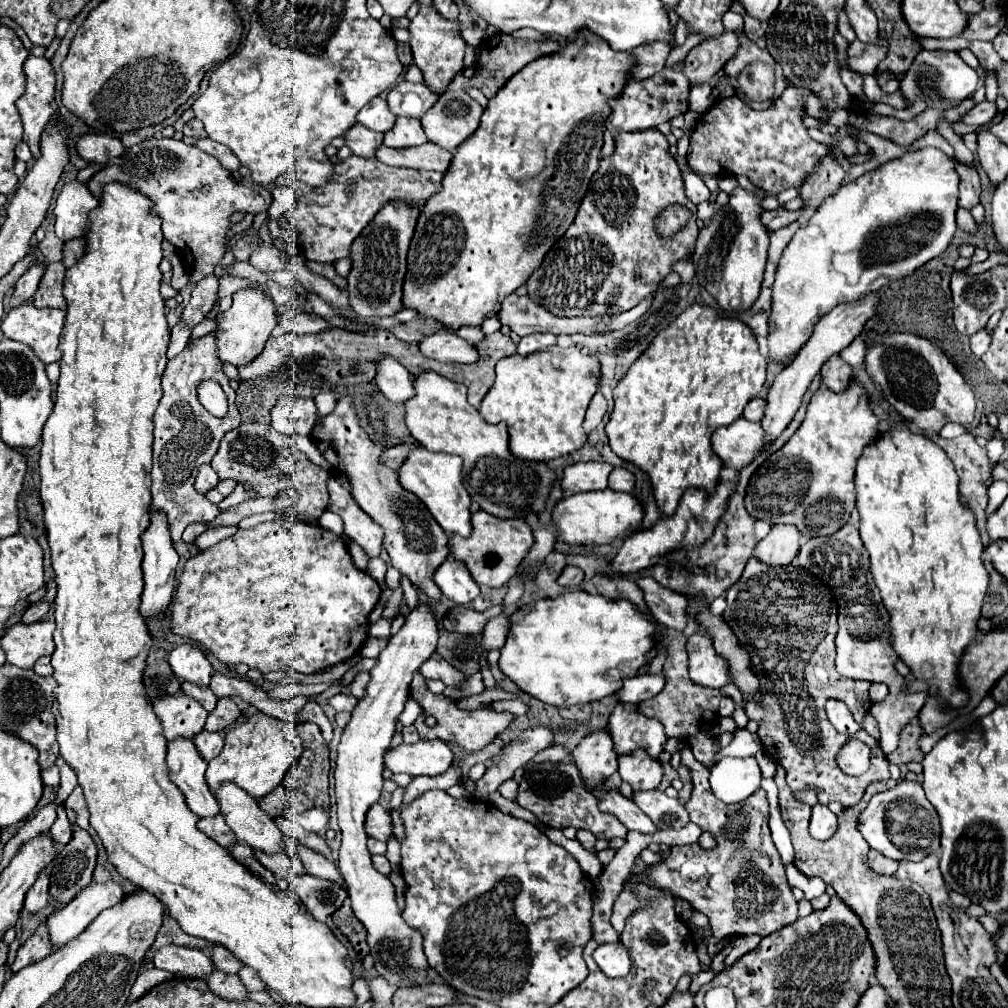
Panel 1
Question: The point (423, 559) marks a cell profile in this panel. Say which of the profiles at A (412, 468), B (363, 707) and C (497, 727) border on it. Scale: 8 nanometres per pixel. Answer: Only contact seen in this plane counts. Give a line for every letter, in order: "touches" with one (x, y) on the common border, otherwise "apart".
A: touches (422, 502)
B: touches (425, 596)
C: apart

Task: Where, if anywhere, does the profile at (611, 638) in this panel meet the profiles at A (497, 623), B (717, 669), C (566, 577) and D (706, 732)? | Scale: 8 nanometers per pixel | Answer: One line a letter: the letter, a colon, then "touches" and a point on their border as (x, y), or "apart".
A: touches (507, 631)
B: apart
C: touches (572, 590)
D: touches (657, 693)

